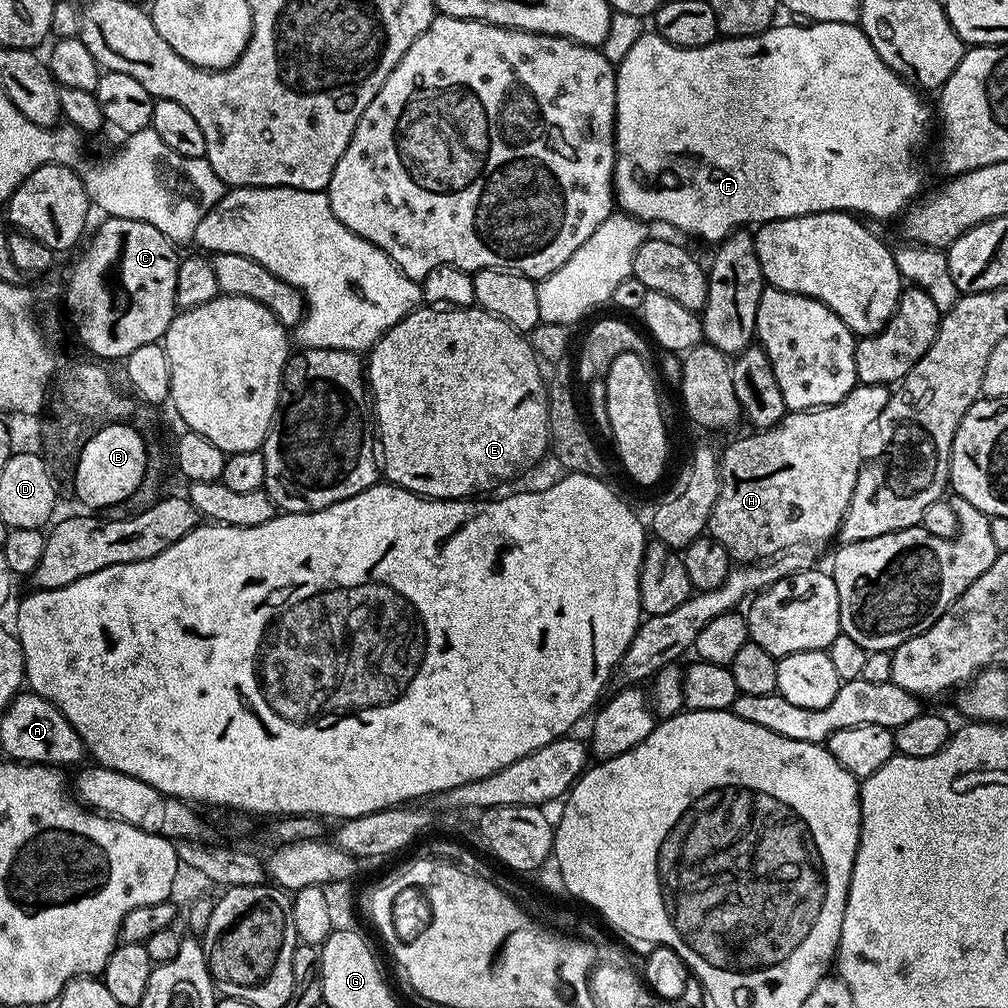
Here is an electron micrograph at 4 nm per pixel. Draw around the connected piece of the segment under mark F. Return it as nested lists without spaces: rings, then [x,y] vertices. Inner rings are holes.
[[[777,23],[757,36],[717,38],[701,48],[679,48],[657,36],[655,31],[648,30],[637,38],[616,68],[616,102],[619,107],[616,109],[618,155],[615,179],[633,180],[636,184],[648,180],[652,192],[640,196],[641,217],[648,218],[652,212],[654,219],[688,236],[711,242],[725,240],[731,232],[745,226],[759,226],[782,218],[798,218],[819,212],[851,212],[864,218],[873,216],[876,220],[899,217],[921,195],[920,183],[924,176],[920,173],[919,152],[928,140],[928,123],[934,120],[933,113],[932,116],[928,113],[919,95],[923,96],[904,77],[890,70],[882,58],[878,58],[870,38],[866,38],[859,24]]]

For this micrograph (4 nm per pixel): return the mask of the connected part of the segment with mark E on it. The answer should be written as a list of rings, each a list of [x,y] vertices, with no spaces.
[[[421,306],[411,312],[398,326],[394,326],[370,349],[366,356],[366,384],[370,389],[370,400],[374,405],[374,428],[378,433],[378,456],[382,461],[382,476],[387,483],[410,490],[429,500],[462,500],[476,498],[489,488],[514,479],[521,472],[549,451],[548,438],[548,393],[546,380],[540,377],[541,361],[529,341],[504,320],[492,316],[479,306],[471,308],[449,308]]]

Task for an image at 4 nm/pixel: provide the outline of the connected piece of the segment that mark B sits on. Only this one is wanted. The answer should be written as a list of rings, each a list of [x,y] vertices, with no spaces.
[[[112,428],[97,436],[80,464],[79,491],[77,498],[88,510],[94,508],[113,508],[120,506],[120,496],[128,499],[128,492],[141,490],[145,483],[140,477],[143,467],[143,449],[140,440],[132,432],[124,428]]]

